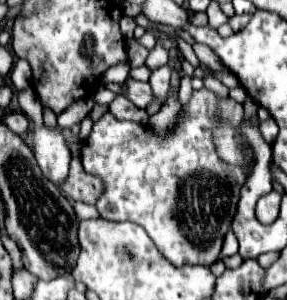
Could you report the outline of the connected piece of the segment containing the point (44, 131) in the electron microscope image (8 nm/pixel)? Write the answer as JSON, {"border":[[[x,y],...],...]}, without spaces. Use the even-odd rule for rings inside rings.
{"border":[[[40,126],[34,128],[34,154],[38,166],[42,168],[44,176],[54,184],[60,184],[66,178],[68,164],[70,164],[70,150],[62,136],[62,128],[48,128]]]}

